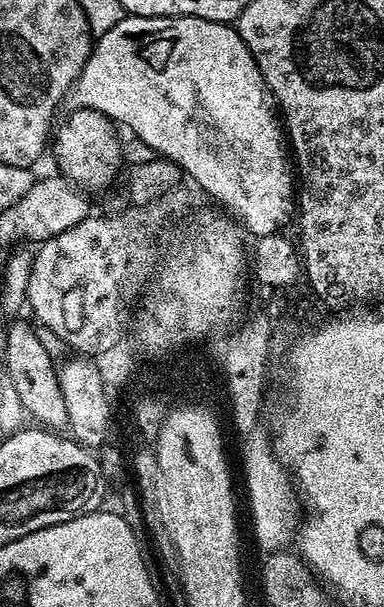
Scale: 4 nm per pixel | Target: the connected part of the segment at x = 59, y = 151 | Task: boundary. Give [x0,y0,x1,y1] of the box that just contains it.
[53,109,124,190]

